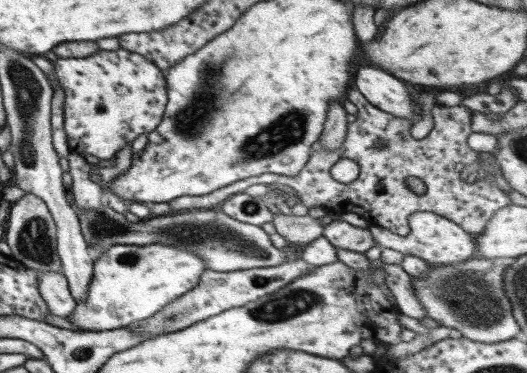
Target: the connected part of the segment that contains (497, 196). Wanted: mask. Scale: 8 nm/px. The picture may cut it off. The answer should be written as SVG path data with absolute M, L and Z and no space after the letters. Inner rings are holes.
M348 88L344 99L355 105L357 113L354 115L354 121L346 125L345 137L337 150L327 152L318 146L313 147L307 163L293 177L277 175L248 177L234 181L225 187L220 187L215 191L211 191L211 193L207 193L207 195L184 195L172 199L167 202L170 209L169 213L177 214L178 212L185 211L216 209L222 201L225 201L232 195L243 192L247 186L262 183L269 187L279 187L281 190L287 192L291 199L298 200L302 204L305 204L307 208L322 207L328 213L331 212L337 215L341 213L355 213L355 215L359 215L359 217L365 219L370 226L377 226L383 229L383 231L405 237L405 234L409 233L410 230L407 223L407 216L410 213L417 211L435 213L457 224L463 231L477 235L485 227L486 221L498 209L510 204L507 194L497 188L495 183L492 182L492 177L489 175L492 172L492 168L479 160L477 153L471 151L467 147L467 143L465 143L465 139L472 132L470 128L471 111L465 106L454 105L453 107L445 107L434 105L430 111L432 115L431 119L433 119L433 127L424 138L417 141L417 139L411 138L409 134L409 128L412 125L411 120L401 119L377 109L376 106L371 105L357 91L357 88ZM340 159L351 159L358 165L358 176L351 183L339 183L329 173L334 162ZM463 167L466 167L471 172L480 167L483 171L487 171L488 174L483 179L474 182L470 179L461 180L459 175L461 175ZM405 177L417 177L417 179L420 179L425 185L425 192L421 195L411 192L405 185Z

